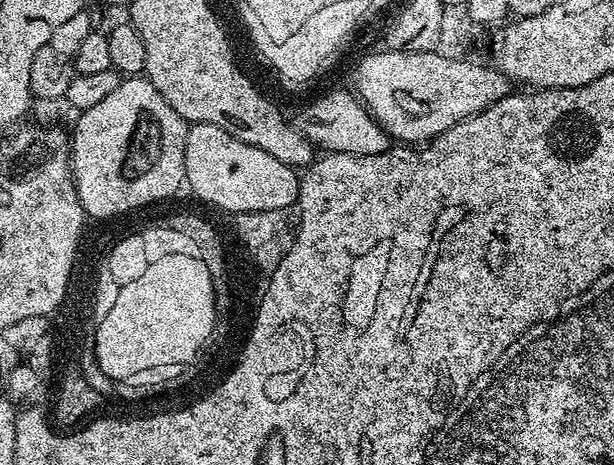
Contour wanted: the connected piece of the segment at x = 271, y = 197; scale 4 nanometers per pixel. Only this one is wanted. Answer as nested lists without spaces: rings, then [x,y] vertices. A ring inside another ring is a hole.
[[[193,124],[186,134],[186,154],[184,155],[184,175],[186,177],[187,187],[192,187],[192,192],[200,200],[205,200],[208,204],[213,204],[216,208],[225,208],[228,214],[237,212],[261,212],[262,210],[278,210],[285,211],[288,196],[295,197],[300,191],[300,176],[293,174],[294,169],[286,162],[278,162],[278,158],[273,158],[271,154],[266,154],[266,150],[258,150],[258,146],[250,146],[246,142],[242,142],[238,138],[234,138],[230,134],[226,134],[226,130],[222,130],[218,126],[210,126],[209,124]]]

